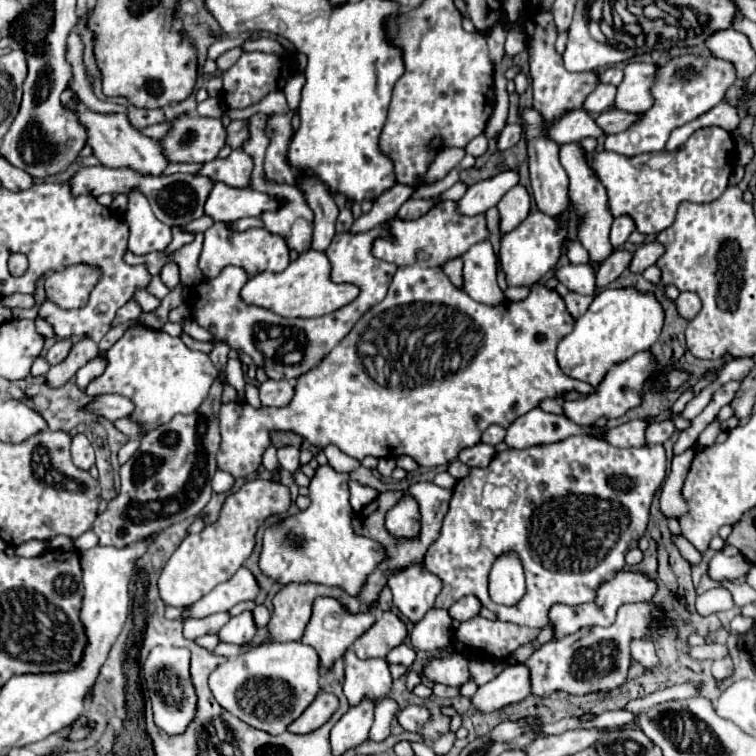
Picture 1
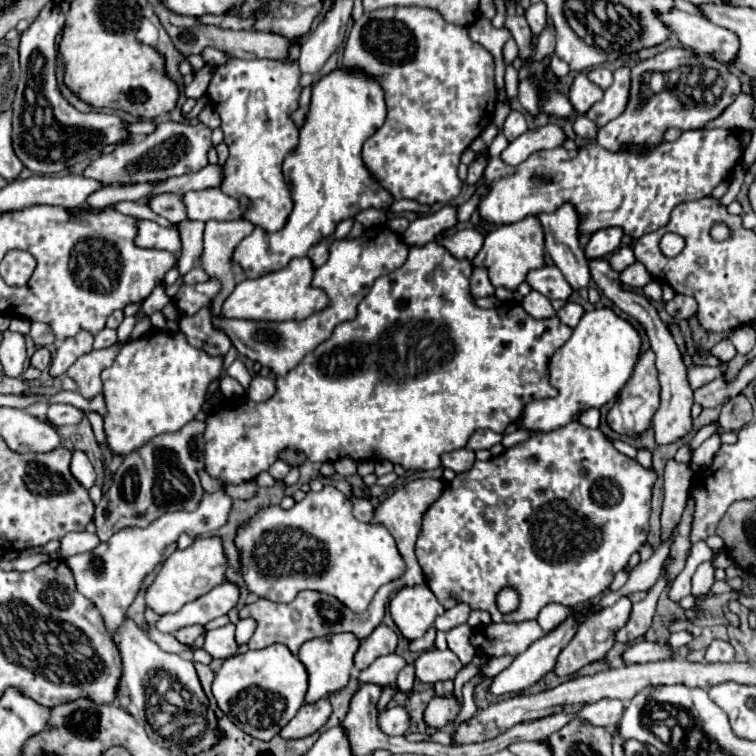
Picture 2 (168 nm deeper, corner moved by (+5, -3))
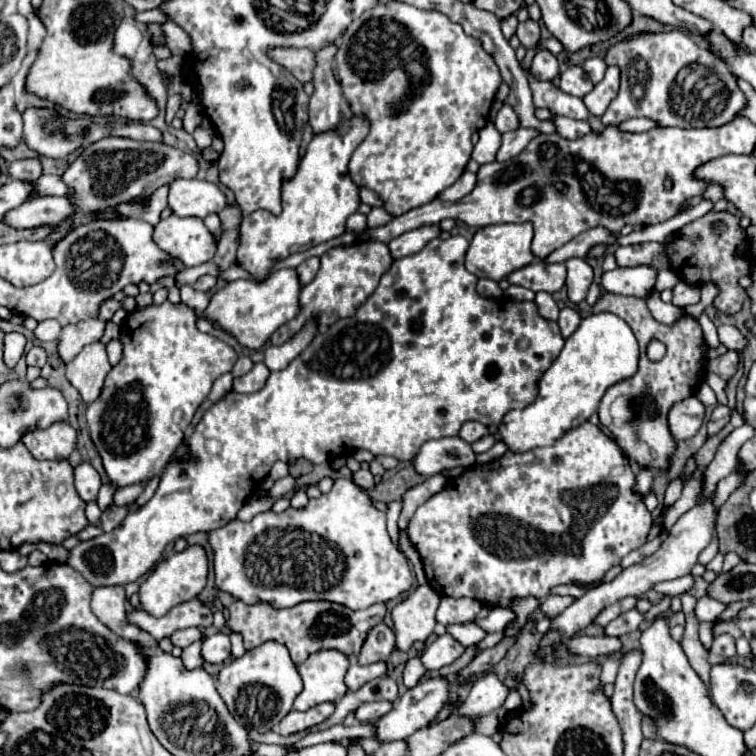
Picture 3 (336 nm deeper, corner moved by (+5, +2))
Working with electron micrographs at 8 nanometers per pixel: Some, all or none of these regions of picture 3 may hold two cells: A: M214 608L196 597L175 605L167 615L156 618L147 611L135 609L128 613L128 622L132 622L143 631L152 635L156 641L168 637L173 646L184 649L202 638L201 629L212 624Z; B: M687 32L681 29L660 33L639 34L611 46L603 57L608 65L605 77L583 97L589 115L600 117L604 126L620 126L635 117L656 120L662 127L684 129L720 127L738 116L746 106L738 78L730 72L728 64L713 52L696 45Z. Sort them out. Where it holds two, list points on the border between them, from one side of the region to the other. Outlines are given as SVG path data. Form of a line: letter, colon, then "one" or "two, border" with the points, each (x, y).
A: two, border (200, 629), (197, 626), (179, 628), (169, 638)
B: two, border (608, 66), (618, 67), (620, 84), (616, 96), (601, 117)

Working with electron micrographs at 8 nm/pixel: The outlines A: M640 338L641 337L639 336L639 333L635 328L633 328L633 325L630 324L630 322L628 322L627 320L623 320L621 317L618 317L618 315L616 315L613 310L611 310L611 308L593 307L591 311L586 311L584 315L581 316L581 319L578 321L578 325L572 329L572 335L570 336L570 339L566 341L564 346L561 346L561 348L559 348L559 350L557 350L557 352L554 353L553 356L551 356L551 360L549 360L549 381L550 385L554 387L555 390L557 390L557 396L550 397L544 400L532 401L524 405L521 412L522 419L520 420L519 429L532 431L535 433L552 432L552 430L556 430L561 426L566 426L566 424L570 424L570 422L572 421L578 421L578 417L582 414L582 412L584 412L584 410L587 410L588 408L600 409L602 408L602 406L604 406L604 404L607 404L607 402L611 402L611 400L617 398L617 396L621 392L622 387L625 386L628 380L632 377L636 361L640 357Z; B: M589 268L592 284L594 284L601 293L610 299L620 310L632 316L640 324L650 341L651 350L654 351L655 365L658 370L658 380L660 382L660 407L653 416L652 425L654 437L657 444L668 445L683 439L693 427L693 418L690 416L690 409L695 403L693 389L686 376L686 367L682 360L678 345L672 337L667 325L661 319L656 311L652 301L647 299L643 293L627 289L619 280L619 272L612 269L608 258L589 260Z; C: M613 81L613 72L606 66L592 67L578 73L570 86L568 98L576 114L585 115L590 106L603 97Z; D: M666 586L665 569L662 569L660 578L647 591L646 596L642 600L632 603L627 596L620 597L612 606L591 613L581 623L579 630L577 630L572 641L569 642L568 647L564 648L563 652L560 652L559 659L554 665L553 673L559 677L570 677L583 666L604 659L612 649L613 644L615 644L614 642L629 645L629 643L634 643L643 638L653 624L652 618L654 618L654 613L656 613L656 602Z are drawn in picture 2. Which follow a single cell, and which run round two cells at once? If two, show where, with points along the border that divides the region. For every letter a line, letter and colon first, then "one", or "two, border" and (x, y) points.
A: one
B: one
C: two, border (587, 71), (586, 75), (603, 91)
D: two, border (633, 603), (627, 621), (613, 636), (615, 641)

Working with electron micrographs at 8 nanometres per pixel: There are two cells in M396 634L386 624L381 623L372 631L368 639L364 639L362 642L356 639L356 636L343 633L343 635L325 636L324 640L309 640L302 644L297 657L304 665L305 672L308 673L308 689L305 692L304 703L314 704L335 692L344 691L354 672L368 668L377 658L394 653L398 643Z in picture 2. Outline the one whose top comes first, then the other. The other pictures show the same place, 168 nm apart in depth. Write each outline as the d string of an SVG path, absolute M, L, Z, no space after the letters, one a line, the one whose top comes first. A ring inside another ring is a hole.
M384 623L376 627L368 639L359 644L358 652L354 656L354 672L368 668L377 658L394 653L398 643L396 634Z
M343 633L343 635L325 636L324 640L309 640L302 644L297 657L304 665L305 672L308 673L308 689L305 692L304 703L314 704L335 692L344 691L351 675L354 674L354 656L361 643L356 636Z

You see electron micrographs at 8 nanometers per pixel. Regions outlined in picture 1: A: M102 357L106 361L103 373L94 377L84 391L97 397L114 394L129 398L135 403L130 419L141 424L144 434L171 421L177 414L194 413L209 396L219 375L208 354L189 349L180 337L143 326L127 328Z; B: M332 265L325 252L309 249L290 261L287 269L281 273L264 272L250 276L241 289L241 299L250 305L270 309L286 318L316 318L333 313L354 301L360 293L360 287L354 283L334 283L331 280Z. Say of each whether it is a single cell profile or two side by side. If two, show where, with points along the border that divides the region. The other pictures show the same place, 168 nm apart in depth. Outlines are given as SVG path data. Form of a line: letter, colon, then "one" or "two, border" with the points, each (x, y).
A: one
B: one

